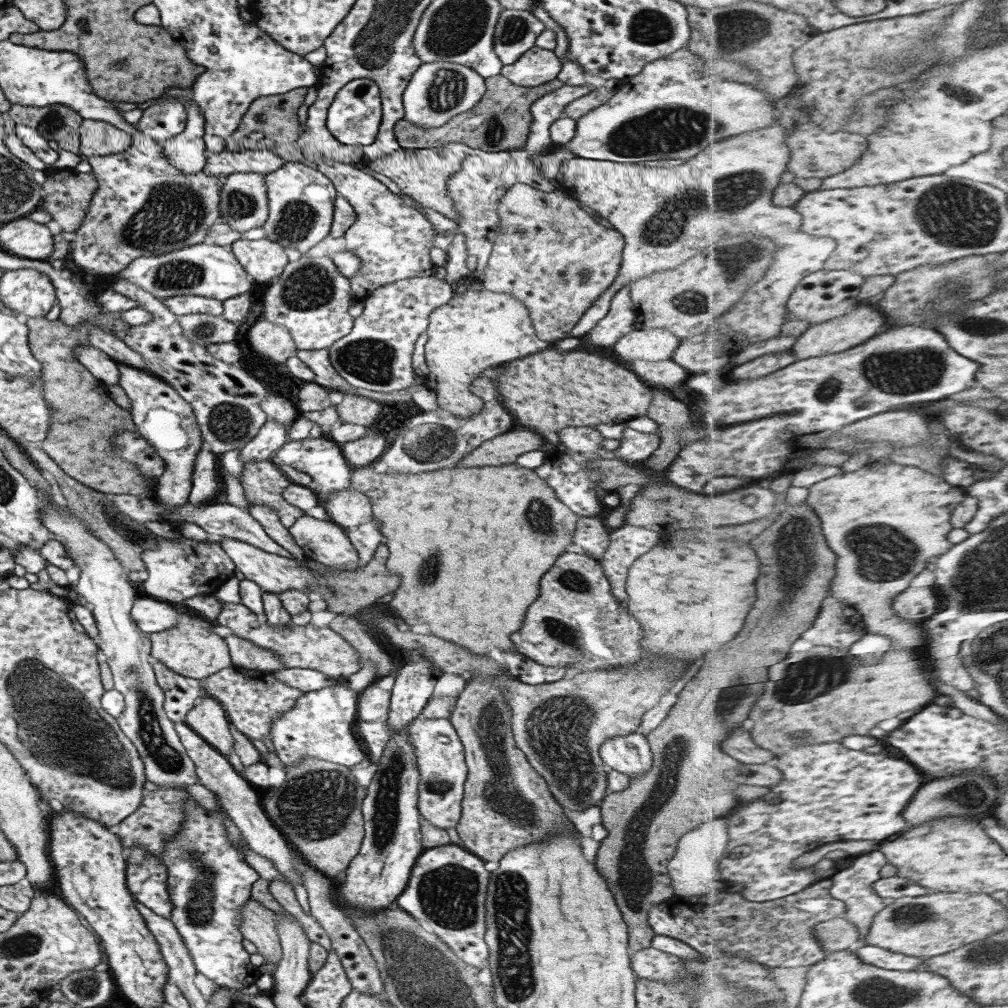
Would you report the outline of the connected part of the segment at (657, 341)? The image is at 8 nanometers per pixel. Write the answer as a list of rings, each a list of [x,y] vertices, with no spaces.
[[[633,328],[618,338],[612,348],[613,354],[617,356],[615,359],[621,358],[624,362],[633,359],[660,361],[670,358],[679,340],[669,329]]]

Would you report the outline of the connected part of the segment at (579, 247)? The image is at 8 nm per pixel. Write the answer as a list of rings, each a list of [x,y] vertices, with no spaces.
[[[516,183],[497,205],[497,232],[481,288],[509,294],[528,310],[536,337],[553,344],[568,337],[579,317],[599,298],[617,274],[623,237],[595,222],[558,187],[545,193]]]

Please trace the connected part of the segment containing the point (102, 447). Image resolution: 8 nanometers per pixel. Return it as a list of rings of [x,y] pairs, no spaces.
[[[101,311],[88,320],[81,321],[75,329],[59,320],[45,317],[24,320],[31,354],[40,362],[42,395],[52,410],[47,437],[39,443],[40,449],[57,463],[61,470],[83,483],[87,488],[109,494],[128,494],[151,497],[153,482],[144,479],[136,464],[116,457],[109,438],[117,433],[136,432],[130,412],[115,404],[107,395],[107,386],[101,384],[74,355],[75,348],[87,340],[87,332],[96,326],[105,332],[121,337],[130,324],[121,320],[121,313]]]

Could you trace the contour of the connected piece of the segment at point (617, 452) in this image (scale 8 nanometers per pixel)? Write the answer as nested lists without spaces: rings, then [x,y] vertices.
[[[624,428],[620,445],[613,450],[614,458],[629,464],[642,464],[657,449],[659,437],[655,433],[644,433]]]

